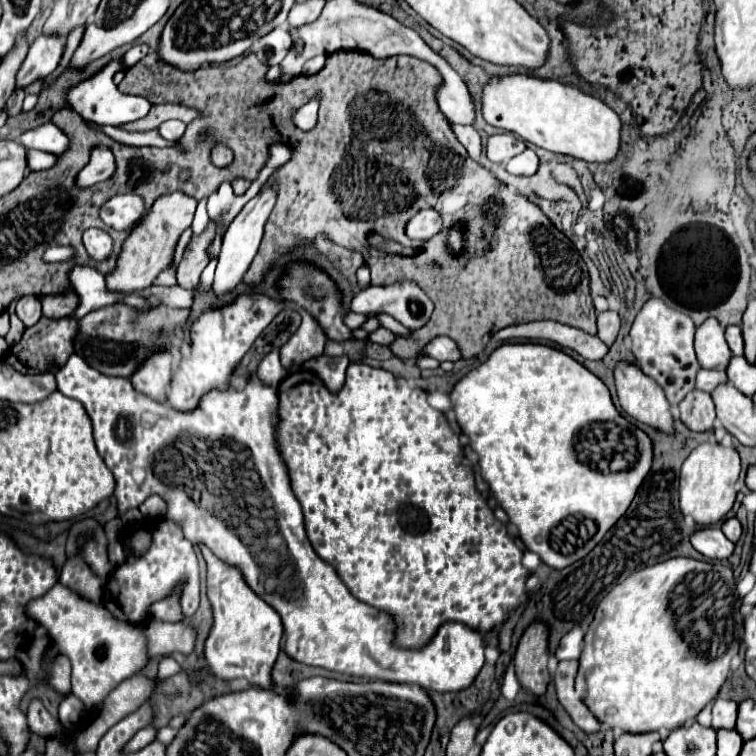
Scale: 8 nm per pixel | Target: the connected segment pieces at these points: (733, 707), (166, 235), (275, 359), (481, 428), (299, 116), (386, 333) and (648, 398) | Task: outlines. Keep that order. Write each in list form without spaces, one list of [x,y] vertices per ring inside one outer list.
[[[717,699],[713,705],[713,729],[735,729],[737,719],[737,703]]]
[[[175,191],[159,197],[153,203],[153,207],[147,211],[143,221],[135,225],[129,239],[123,243],[117,269],[111,275],[107,275],[107,287],[111,291],[123,291],[123,293],[149,287],[155,281],[155,275],[159,275],[163,269],[167,269],[167,265],[171,265],[171,253],[175,253],[177,241],[183,235],[183,231],[191,227],[195,207],[197,201],[185,195],[183,191]]]
[[[280,347],[273,349],[273,351],[261,361],[257,371],[257,377],[263,384],[278,388],[281,381],[285,379],[285,375],[288,375],[287,371],[285,371],[281,365]]]
[[[505,343],[505,345],[497,347],[485,363],[471,369],[453,387],[451,401],[453,401],[453,409],[455,409],[455,415],[457,415],[457,421],[463,429],[463,433],[469,435],[469,439],[471,439],[471,449],[477,451],[477,455],[479,455],[481,475],[489,483],[495,499],[499,501],[499,505],[509,515],[509,521],[519,529],[519,537],[527,545],[527,549],[535,551],[543,559],[543,563],[547,563],[553,569],[563,569],[563,567],[567,567],[575,561],[583,559],[603,539],[603,535],[615,525],[615,521],[619,521],[619,517],[623,517],[623,513],[629,509],[639,485],[643,483],[643,477],[647,477],[647,473],[651,471],[653,445],[651,445],[651,439],[647,437],[647,433],[637,429],[633,423],[629,423],[615,409],[611,395],[609,395],[609,389],[605,387],[605,383],[599,377],[595,377],[591,371],[587,371],[573,357],[569,357],[563,351],[553,349],[549,345]]]
[[[319,97],[309,99],[297,113],[295,113],[295,125],[303,131],[309,131],[315,127],[317,121],[317,109],[319,109]]]
[[[379,327],[379,329],[369,333],[369,341],[379,343],[379,345],[389,345],[393,341],[393,333],[389,329],[385,329],[385,327]]]
[[[625,359],[617,361],[613,377],[619,403],[627,415],[665,433],[673,431],[673,417],[665,393],[651,377]]]

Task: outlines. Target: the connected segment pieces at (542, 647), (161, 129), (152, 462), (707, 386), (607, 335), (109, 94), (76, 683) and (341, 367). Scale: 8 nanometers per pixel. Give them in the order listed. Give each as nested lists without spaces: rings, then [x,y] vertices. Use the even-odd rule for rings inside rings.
[[[533,623],[527,627],[517,645],[515,675],[519,679],[519,685],[535,697],[543,697],[547,691],[551,679],[547,661],[547,627],[543,623]]]
[[[163,121],[159,127],[157,127],[157,133],[167,139],[167,141],[177,141],[185,131],[185,123],[181,121]]]
[[[79,355],[69,357],[67,365],[61,367],[55,377],[57,389],[63,395],[81,401],[93,421],[97,451],[117,481],[115,497],[119,513],[139,507],[149,495],[161,495],[169,505],[171,521],[181,527],[183,535],[191,543],[203,541],[219,559],[239,567],[247,585],[281,615],[285,651],[289,657],[353,677],[417,683],[439,693],[457,693],[475,681],[485,663],[485,641],[479,631],[461,623],[447,623],[437,631],[427,647],[419,651],[397,649],[391,645],[395,629],[391,617],[355,599],[335,569],[315,553],[307,539],[303,511],[299,501],[293,497],[295,493],[291,489],[289,469],[277,441],[277,389],[265,387],[259,381],[249,381],[243,391],[235,391],[233,387],[225,391],[211,391],[203,397],[201,407],[191,413],[179,413],[167,405],[155,403],[147,395],[137,393],[129,379],[107,377],[91,369]]]
[[[701,369],[695,377],[695,389],[699,391],[707,391],[711,393],[711,389],[715,389],[719,383],[725,383],[727,377],[725,377],[725,371],[711,371],[711,369]]]
[[[603,311],[603,313],[597,313],[597,337],[605,343],[605,345],[611,345],[619,333],[619,315],[617,311]]]
[[[113,61],[109,63],[105,69],[97,72],[91,79],[83,81],[81,85],[73,87],[67,95],[71,107],[87,121],[95,121],[97,124],[117,126],[123,123],[129,123],[129,121],[135,121],[135,119],[141,119],[149,113],[149,109],[153,107],[147,99],[143,97],[137,97],[137,95],[125,95],[117,89],[117,85],[113,83],[113,71],[119,71],[121,69],[121,61]]]
[[[61,583],[51,587],[43,597],[29,601],[25,611],[47,629],[61,653],[69,657],[73,665],[71,693],[83,701],[87,711],[97,709],[111,689],[115,689],[123,679],[135,675],[149,659],[145,635],[137,627],[117,621],[105,607],[79,597]]]
[[[327,353],[317,355],[309,361],[305,361],[305,369],[313,373],[321,373],[319,379],[325,383],[329,391],[339,391],[345,383],[345,369],[347,369],[350,360],[347,356],[340,358],[331,357]]]

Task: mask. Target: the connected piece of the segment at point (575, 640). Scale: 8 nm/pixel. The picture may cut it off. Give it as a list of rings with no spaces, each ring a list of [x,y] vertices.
[[[571,629],[571,633],[565,633],[559,641],[557,651],[555,651],[557,661],[579,659],[581,645],[583,645],[583,635],[585,635],[585,631],[581,631],[581,629]]]

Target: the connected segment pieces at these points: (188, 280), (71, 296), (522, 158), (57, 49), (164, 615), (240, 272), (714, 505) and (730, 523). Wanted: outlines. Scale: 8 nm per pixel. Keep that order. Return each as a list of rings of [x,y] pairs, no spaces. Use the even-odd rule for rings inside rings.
[[[209,223],[209,229],[187,247],[187,251],[177,267],[177,283],[181,287],[193,289],[199,283],[199,275],[205,269],[205,265],[209,263],[205,249],[207,249],[207,243],[213,239],[213,235],[215,235],[215,227],[213,227],[213,223]]]
[[[65,293],[65,295],[51,295],[51,297],[41,297],[43,303],[43,315],[45,317],[65,317],[71,315],[77,305],[79,305],[79,297],[77,293]]]
[[[525,149],[519,153],[519,157],[511,157],[511,161],[505,161],[505,171],[513,175],[533,175],[537,171],[537,155],[531,149]]]
[[[41,35],[29,47],[23,67],[19,67],[19,73],[15,75],[15,81],[17,81],[15,89],[27,89],[37,79],[43,79],[49,73],[53,73],[63,55],[63,47],[65,47],[65,39]]]
[[[177,597],[165,599],[165,603],[153,603],[149,607],[149,617],[157,621],[181,621],[181,607]]]
[[[263,189],[259,191],[243,209],[241,213],[233,219],[233,223],[227,227],[227,233],[223,237],[223,247],[219,253],[219,261],[217,261],[217,271],[215,271],[215,281],[213,281],[213,293],[217,297],[231,293],[243,279],[245,271],[249,269],[257,249],[259,249],[259,241],[263,237],[263,225],[271,213],[275,205],[275,191],[273,189]]]
[[[703,443],[689,453],[679,475],[679,511],[691,517],[699,527],[711,527],[719,523],[735,503],[735,483],[739,479],[739,453],[733,447],[719,443]]]
[[[733,517],[733,519],[727,519],[727,521],[723,523],[721,531],[725,533],[725,537],[727,537],[729,541],[737,543],[737,541],[739,541],[739,537],[741,537],[741,523],[739,523],[735,517]]]

